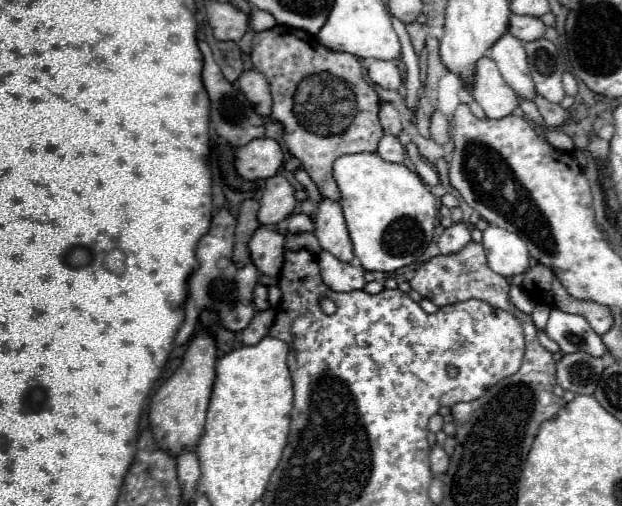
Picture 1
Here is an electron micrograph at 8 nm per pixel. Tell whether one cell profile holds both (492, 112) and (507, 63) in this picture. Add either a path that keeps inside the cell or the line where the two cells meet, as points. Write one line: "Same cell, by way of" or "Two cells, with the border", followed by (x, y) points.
Two cells, with the border (486, 55), (495, 61), (501, 76), (515, 90), (518, 97)

